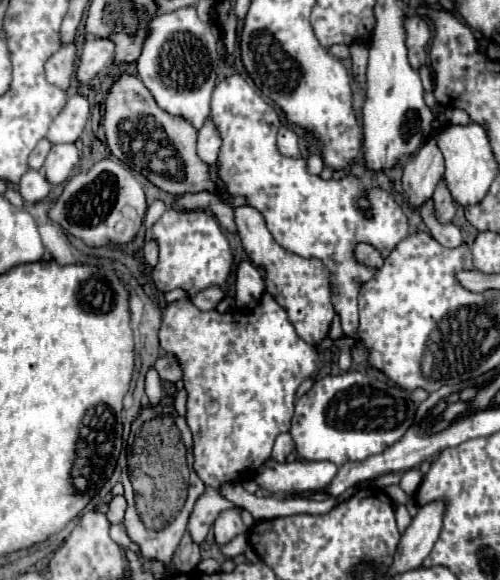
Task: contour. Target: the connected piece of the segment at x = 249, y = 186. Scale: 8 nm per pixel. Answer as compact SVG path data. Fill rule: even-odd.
M241 74L227 76L215 86L213 100L211 100L211 120L223 140L219 158L217 158L217 176L223 184L223 192L229 198L243 196L247 200L247 206L259 210L277 244L295 252L297 256L323 260L323 264L331 272L331 304L333 304L337 316L341 318L343 334L345 336L353 334L359 326L359 316L357 316L359 288L375 274L373 268L365 268L363 264L355 262L353 244L369 242L387 258L391 254L391 250L395 248L395 244L399 244L399 240L407 238L409 224L407 224L407 216L403 214L401 206L393 200L393 196L389 192L385 192L379 186L363 186L359 182L359 178L353 174L347 174L341 180L333 180L333 178L323 180L317 174L309 174L307 162L303 158L281 156L277 150L277 130L281 124L279 116L277 116L275 108L263 100L260 91ZM363 196L369 200L367 210L359 206L359 200Z

